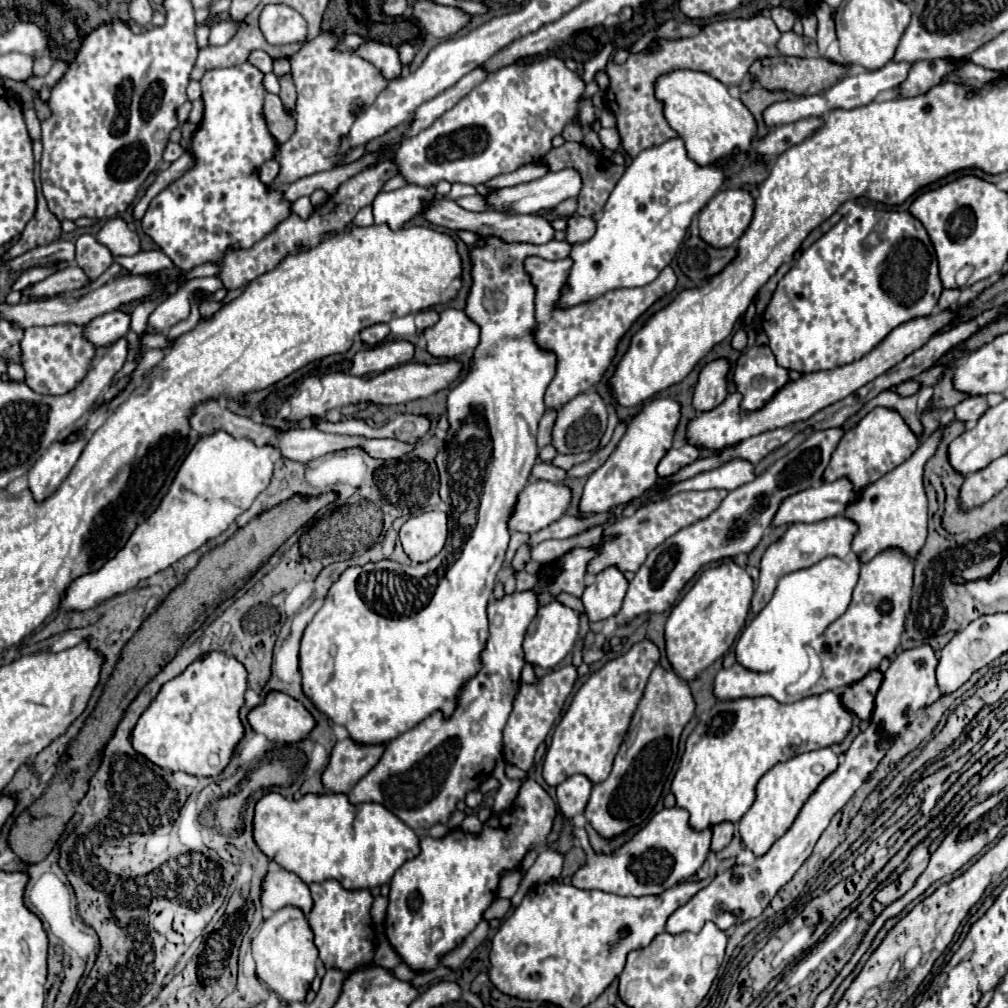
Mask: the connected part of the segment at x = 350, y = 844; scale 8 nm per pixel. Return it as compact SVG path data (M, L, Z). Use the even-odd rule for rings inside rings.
M270 791L270 793L266 793L266 795L256 803L256 807L254 807L252 835L254 835L254 841L256 841L258 849L260 849L268 859L276 861L276 863L278 863L280 867L284 867L286 871L296 873L304 883L314 883L314 881L320 883L320 881L326 881L326 879L336 879L336 881L340 881L346 889L372 889L372 887L384 885L384 883L388 883L388 881L392 879L392 875L396 873L396 869L398 869L404 861L414 859L414 857L420 853L416 833L414 833L404 821L400 821L394 813L390 813L384 805L380 805L380 803L360 803L360 805L352 805L344 793L306 793L306 795L302 795L300 799L288 801L288 797Z

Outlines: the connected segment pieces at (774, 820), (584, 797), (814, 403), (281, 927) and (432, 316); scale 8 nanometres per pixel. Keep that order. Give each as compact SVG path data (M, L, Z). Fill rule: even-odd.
M826 747L818 751L808 751L802 755L796 755L784 763L774 765L756 785L756 799L748 813L738 821L738 831L744 841L744 847L750 849L756 857L764 855L776 839L780 839L790 825L794 823L798 811L806 803L806 799L812 795L812 791L820 785L824 777L828 777L838 767L838 755Z
M580 773L568 777L566 781L562 781L556 787L556 797L558 797L560 811L568 819L572 819L574 815L582 813L586 803L588 803L590 791L592 791L592 781L588 781L588 777L580 775Z
M940 311L940 313L934 313L930 317L912 319L904 325L896 327L880 345L876 345L876 349L872 349L872 353L864 355L860 361L854 361L854 363L848 363L848 365L842 365L842 367L836 367L830 371L806 373L796 381L788 381L782 389L778 389L774 393L774 397L764 407L754 409L752 413L744 413L744 409L740 409L740 393L734 391L718 407L704 411L704 413L696 413L696 417L688 421L686 441L690 445L696 445L696 447L720 451L720 449L736 445L748 437L754 437L754 435L760 435L760 433L766 433L772 429L788 427L788 425L794 425L800 421L808 421L820 409L848 397L850 393L858 391L862 385L870 383L872 379L876 379L878 375L888 371L890 367L894 367L906 355L920 349L938 329L942 329L946 323L950 323L952 317L954 317L952 311Z
M286 905L268 919L264 919L258 935L252 939L252 955L256 961L258 979L274 989L282 1001L304 1001L310 983L316 977L318 949L314 945L308 919L300 909Z
M424 309L416 313L416 327L418 331L424 331L426 327L432 327L438 321L438 313L434 309Z

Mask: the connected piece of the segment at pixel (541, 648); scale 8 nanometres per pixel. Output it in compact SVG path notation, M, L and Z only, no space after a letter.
M552 601L544 607L538 609L536 617L532 619L526 639L524 639L524 659L530 665L538 665L542 669L552 669L554 665L558 665L574 647L576 637L580 631L580 617L574 609L570 609L568 605L560 603L560 601Z

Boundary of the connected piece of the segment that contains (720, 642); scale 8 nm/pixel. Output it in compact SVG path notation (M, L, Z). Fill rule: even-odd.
M730 561L706 569L694 587L672 609L666 621L666 653L674 671L684 681L694 679L702 669L712 665L732 647L746 623L752 595L754 579L744 567Z

